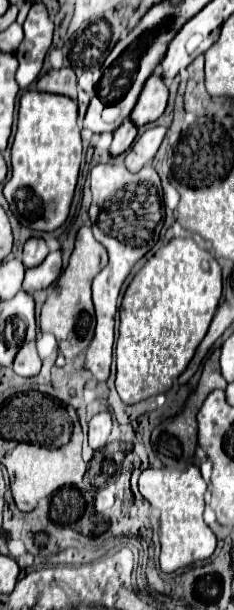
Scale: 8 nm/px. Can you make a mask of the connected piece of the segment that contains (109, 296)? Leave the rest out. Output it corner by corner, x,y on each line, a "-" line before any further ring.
123,163
97,165
89,173
93,203
89,207
93,235
107,247
109,265
93,279
95,305
95,335
85,351
83,367
93,373
97,381
107,381
111,368
111,351
115,342
115,316
121,285
131,273
133,265
157,243
165,221
161,181
153,165
145,165
139,173
129,173

